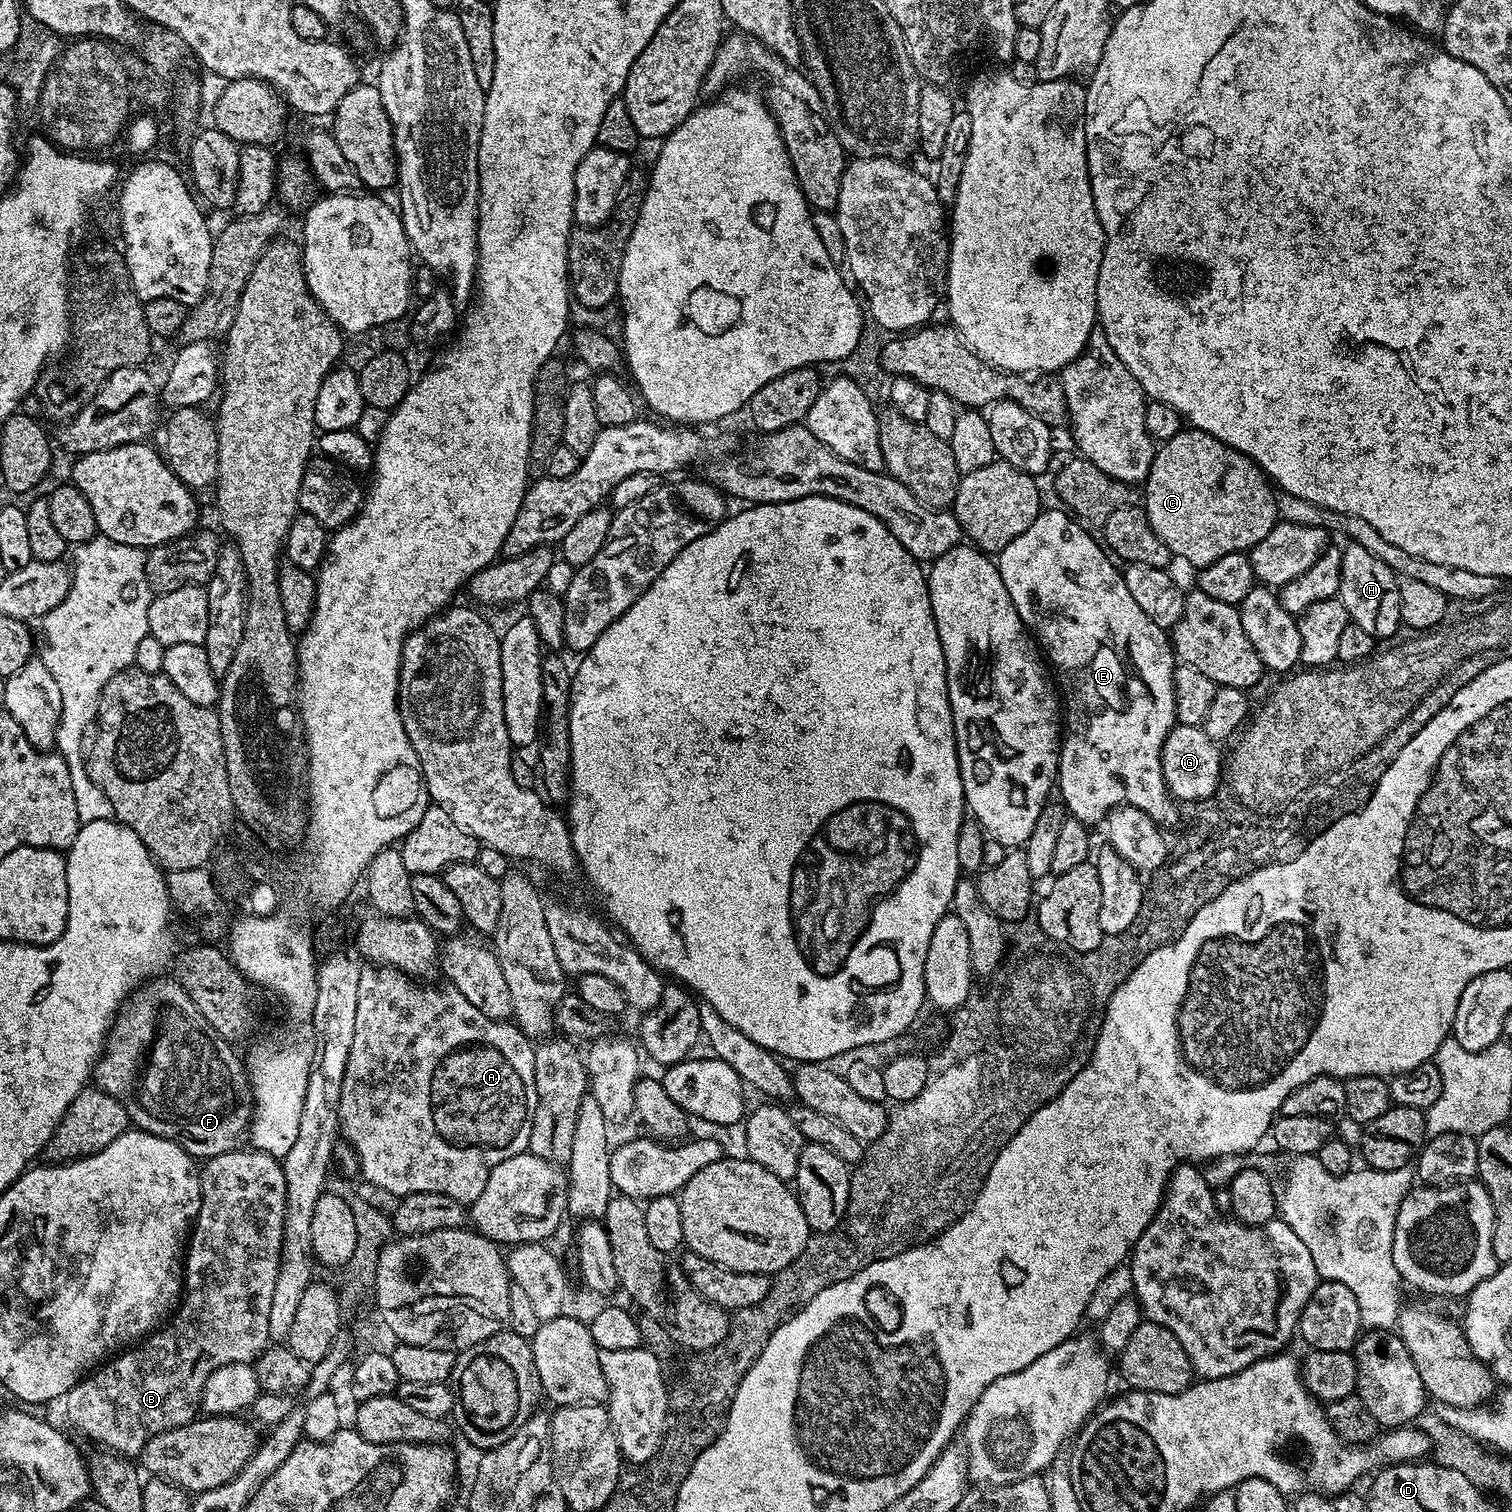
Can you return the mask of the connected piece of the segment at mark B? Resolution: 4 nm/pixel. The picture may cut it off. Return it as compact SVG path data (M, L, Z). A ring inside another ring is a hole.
M237 1150L207 1157L200 1173L200 1212L190 1232L190 1243L186 1248L184 1265L184 1287L182 1299L174 1315L159 1330L151 1333L143 1342L137 1343L131 1350L121 1351L113 1355L103 1366L91 1371L83 1380L77 1382L68 1395L63 1397L62 1405L68 1411L68 1420L84 1436L89 1436L101 1449L117 1453L125 1458L139 1457L140 1451L158 1434L166 1430L174 1430L178 1426L186 1426L197 1419L202 1408L202 1397L206 1382L214 1370L227 1364L252 1364L256 1357L269 1347L268 1331L270 1330L270 1302L274 1302L274 1284L278 1282L280 1255L284 1238L284 1211L286 1210L286 1174L283 1163L277 1157L255 1150Z

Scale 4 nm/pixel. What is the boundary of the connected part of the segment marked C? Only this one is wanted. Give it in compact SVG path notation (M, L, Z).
M1191 426L1185 427L1174 434L1174 438L1163 441L1157 447L1156 457L1150 466L1147 480L1143 481L1143 488L1142 507L1154 534L1166 542L1177 561L1185 560L1193 564L1196 570L1218 562L1218 558L1226 554L1248 552L1258 542L1262 542L1262 538L1266 538L1278 522L1278 492L1272 481L1265 476L1264 470L1223 440Z

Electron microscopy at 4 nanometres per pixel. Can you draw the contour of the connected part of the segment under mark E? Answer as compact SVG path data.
M1056 508L1050 509L1049 512L1048 509L1041 511L1040 516L1034 518L1034 522L1030 526L1026 526L1026 530L1022 530L1022 534L1018 534L1018 538L1014 538L1014 542L1010 542L1010 546L1001 550L998 554L998 567L1002 574L1002 582L1006 582L1006 590L1014 602L1014 610L1018 610L1025 628L1035 637L1039 647L1046 653L1047 663L1054 669L1054 676L1058 681L1059 691L1062 693L1062 704L1066 709L1066 731L1063 733L1060 746L1058 796L1060 792L1061 797L1059 796L1059 799L1071 819L1081 820L1089 826L1095 826L1099 820L1100 823L1107 821L1111 809L1120 805L1132 805L1144 810L1159 826L1172 824L1176 819L1181 819L1182 812L1174 803L1174 797L1169 792L1166 778L1162 774L1162 746L1166 742L1170 730L1178 722L1176 719L1176 691L1174 690L1174 674L1178 657L1172 651L1169 633L1165 629L1159 628L1154 622L1150 622L1150 618L1146 618L1146 614L1142 614L1138 602L1134 602L1130 590L1126 590L1126 582L1121 569L1115 568L1117 565L1114 563L1113 557L1105 551L1101 541L1097 537L1096 541L1091 536L1093 533L1079 520L1069 515L1067 511Z

